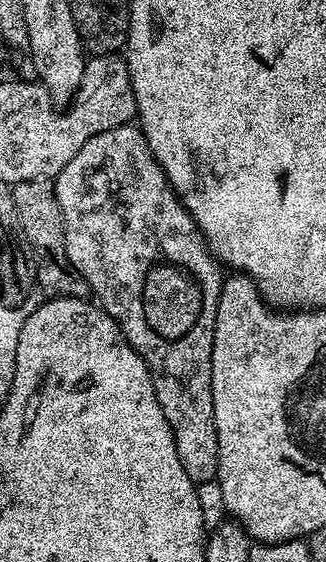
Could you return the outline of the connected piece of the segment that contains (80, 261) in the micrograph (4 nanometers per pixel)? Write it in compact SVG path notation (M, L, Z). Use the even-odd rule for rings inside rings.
M136 125L111 128L107 132L91 136L91 140L87 140L87 144L83 144L83 148L75 152L67 168L60 170L52 187L63 212L65 251L69 257L69 265L89 285L89 294L107 312L107 316L111 316L111 320L119 324L131 348L135 348L137 355L147 364L155 396L173 433L183 472L187 472L194 484L214 481L219 468L219 440L211 388L211 352L223 281L222 263L218 262L210 250L193 217L185 211L185 205L177 199L177 194L171 188L163 168L155 160L145 135ZM158 264L180 266L201 288L201 315L191 332L187 332L182 338L159 336L153 331L151 324L147 324L147 316L143 312L145 278Z

